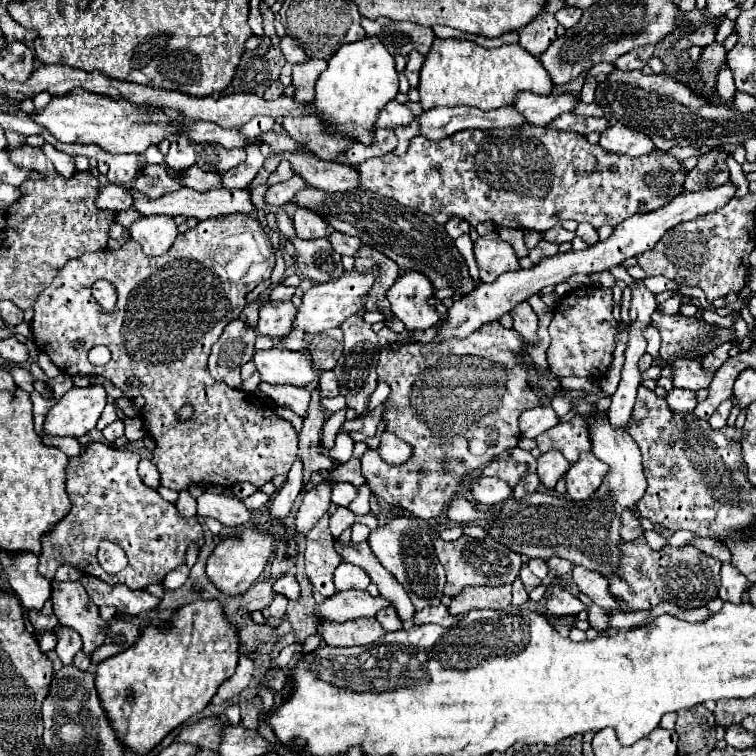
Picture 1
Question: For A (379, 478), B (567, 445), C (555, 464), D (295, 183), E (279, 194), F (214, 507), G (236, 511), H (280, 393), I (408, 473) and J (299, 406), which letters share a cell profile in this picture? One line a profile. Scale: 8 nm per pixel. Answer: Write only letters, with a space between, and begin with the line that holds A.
A I
B
C
D E
F G
H J

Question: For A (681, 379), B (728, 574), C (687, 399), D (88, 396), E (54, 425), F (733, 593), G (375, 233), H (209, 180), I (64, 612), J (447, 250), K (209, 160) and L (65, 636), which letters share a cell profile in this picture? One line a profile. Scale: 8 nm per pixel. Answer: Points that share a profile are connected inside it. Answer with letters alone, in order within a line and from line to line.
A
B F
C
D E
G J
H
I
K
L

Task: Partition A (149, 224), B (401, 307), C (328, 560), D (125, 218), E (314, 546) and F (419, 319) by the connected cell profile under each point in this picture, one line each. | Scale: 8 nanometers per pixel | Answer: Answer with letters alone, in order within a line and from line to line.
A
B F
C E
D

